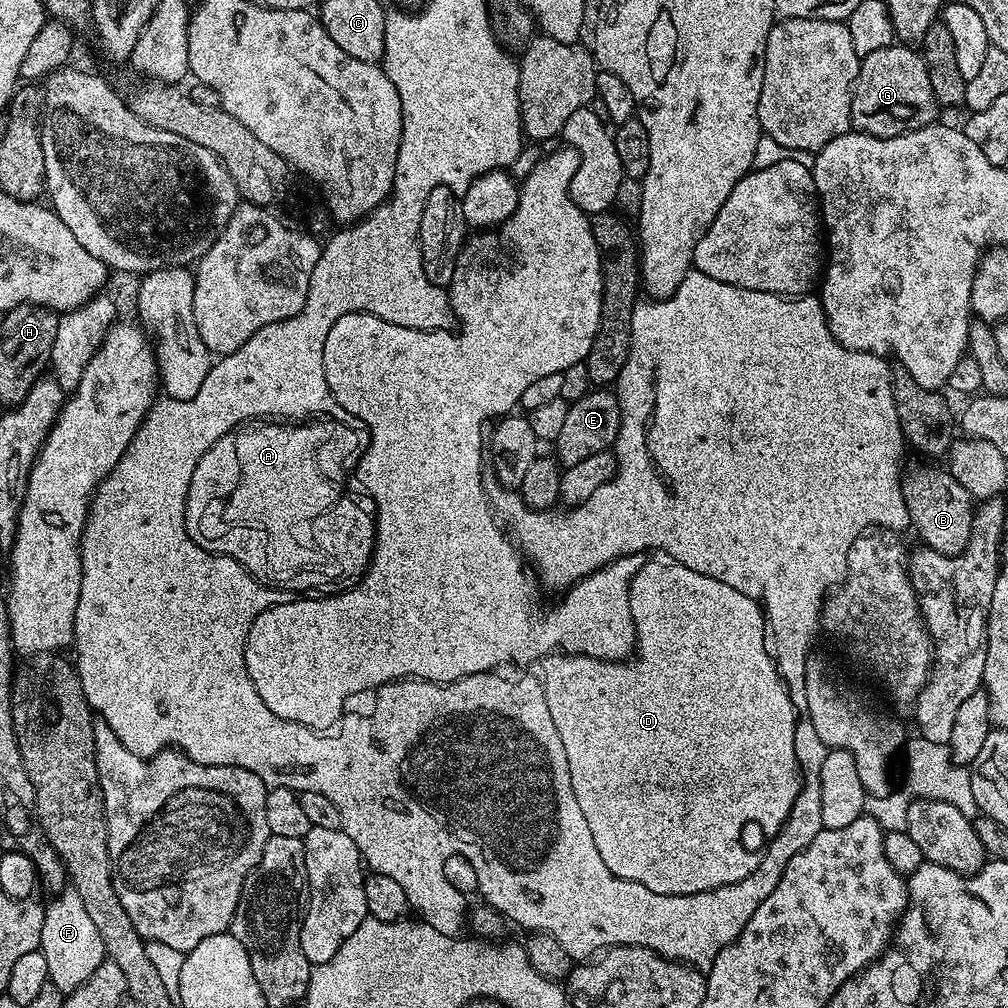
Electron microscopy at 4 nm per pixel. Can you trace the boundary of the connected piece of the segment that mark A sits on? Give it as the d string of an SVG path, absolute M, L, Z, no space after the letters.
M316 418L311 422L264 422L260 425L262 425L261 428L256 428L253 432L241 432L244 430L240 430L235 433L241 476L238 478L233 493L230 494L224 504L225 518L235 524L249 524L252 528L264 532L270 541L270 551L275 563L280 564L280 568L313 567L321 577L356 575L359 577L372 563L372 549L376 546L376 525L373 513L369 509L367 512L366 509L359 508L350 497L344 496L344 479L347 478L348 472L350 476L350 469L360 463L362 436L360 440L359 434L354 429L347 428L347 423L344 420L333 420L331 418Z

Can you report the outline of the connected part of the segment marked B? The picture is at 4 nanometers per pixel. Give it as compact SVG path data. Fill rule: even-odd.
M920 462L917 468L903 473L904 497L908 511L908 523L921 536L923 547L938 550L943 556L957 556L966 550L976 517L974 498L943 467L931 468L931 463Z

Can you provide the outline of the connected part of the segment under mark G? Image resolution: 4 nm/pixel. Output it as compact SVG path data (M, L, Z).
M894 42L890 46L882 46L882 50L874 50L874 54L866 54L860 62L856 75L856 85L852 88L852 128L871 136L901 136L904 132L913 132L924 128L937 119L938 105L934 98L934 90L930 90L930 74L926 70L926 62L915 47L904 42Z

